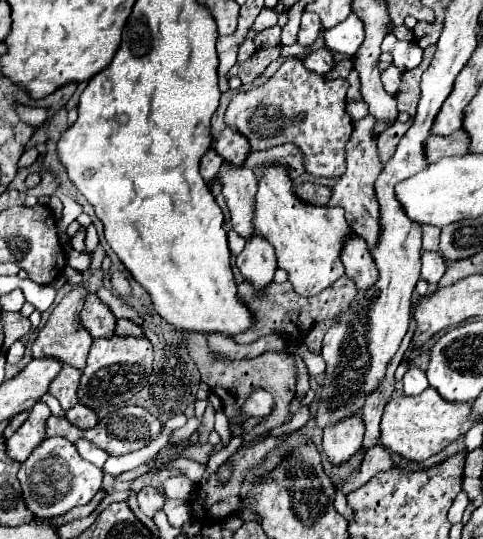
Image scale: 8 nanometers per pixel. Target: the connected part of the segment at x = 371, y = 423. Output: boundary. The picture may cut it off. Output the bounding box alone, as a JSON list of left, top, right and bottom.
[360,353,404,453]

